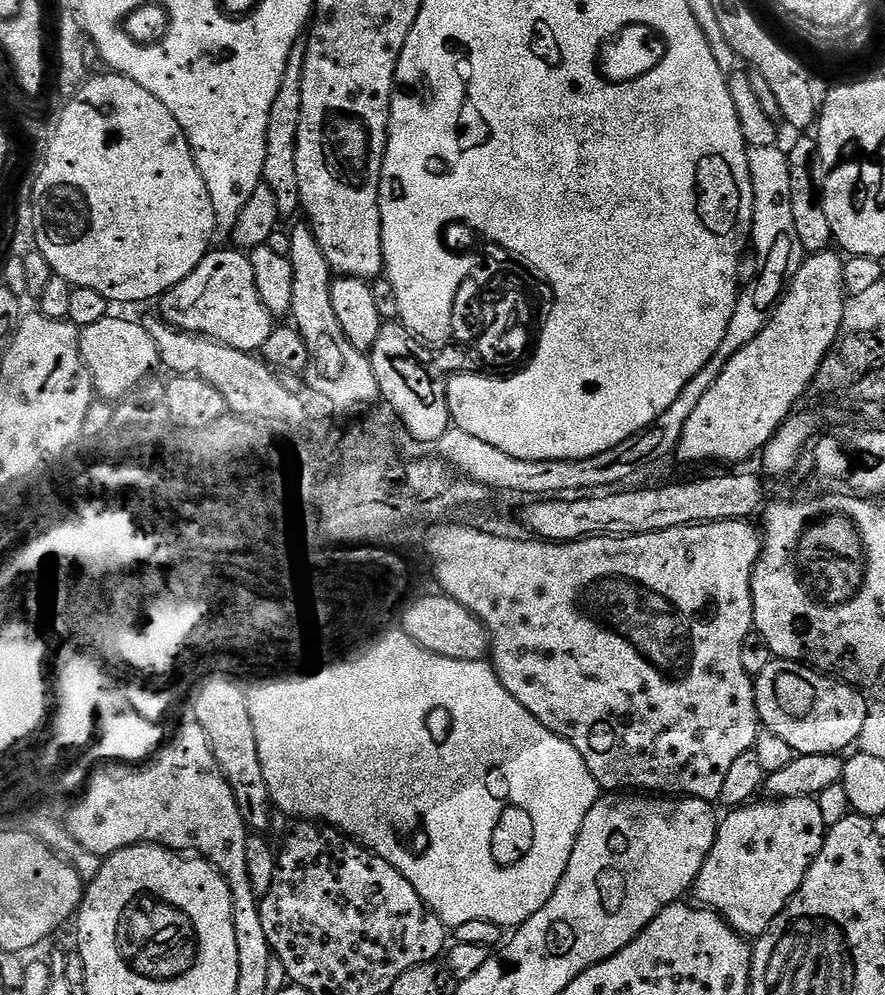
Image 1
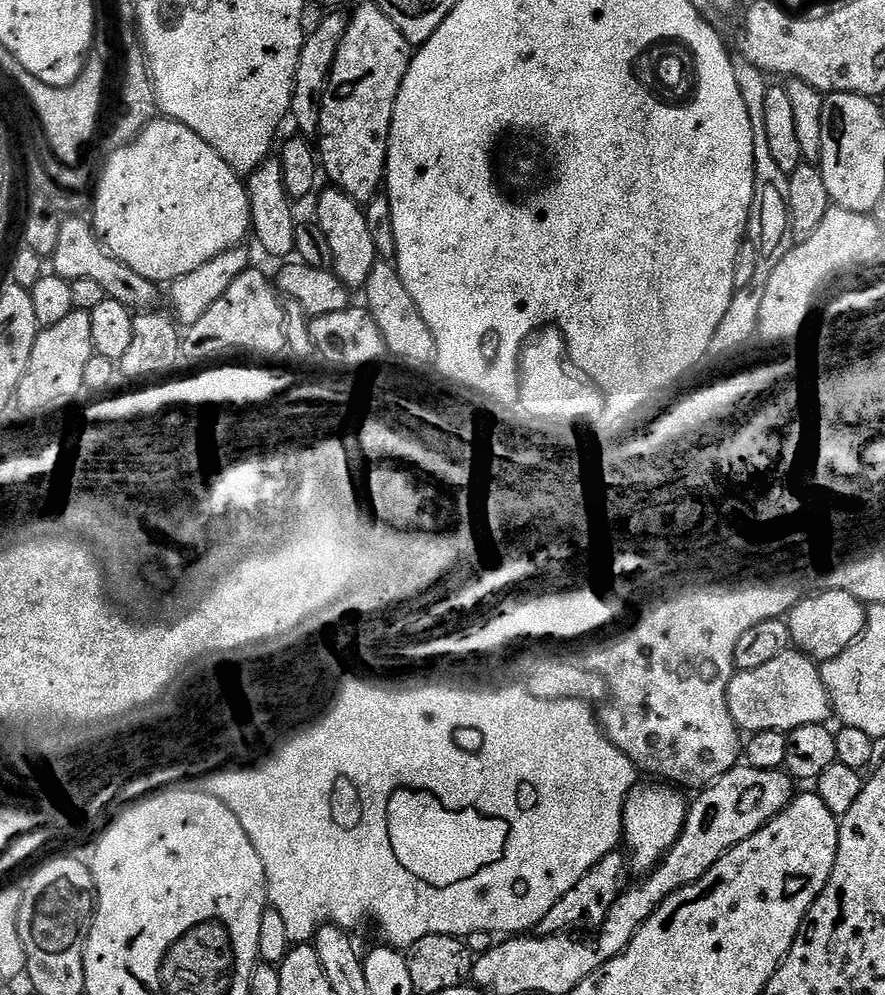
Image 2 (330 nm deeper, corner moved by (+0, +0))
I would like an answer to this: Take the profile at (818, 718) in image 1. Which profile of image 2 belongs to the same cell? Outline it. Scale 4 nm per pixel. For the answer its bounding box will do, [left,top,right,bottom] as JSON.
[728,650,831,734]

